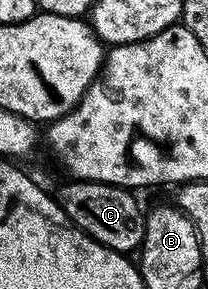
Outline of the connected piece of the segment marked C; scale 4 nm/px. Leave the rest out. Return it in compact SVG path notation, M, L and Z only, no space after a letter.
M72 178L67 182L69 184L61 186L60 193L55 193L54 199L80 231L87 234L90 239L105 244L110 250L121 254L132 254L139 249L144 241L146 212L143 207L140 209L139 202L132 197L135 195L129 189L93 180Z

